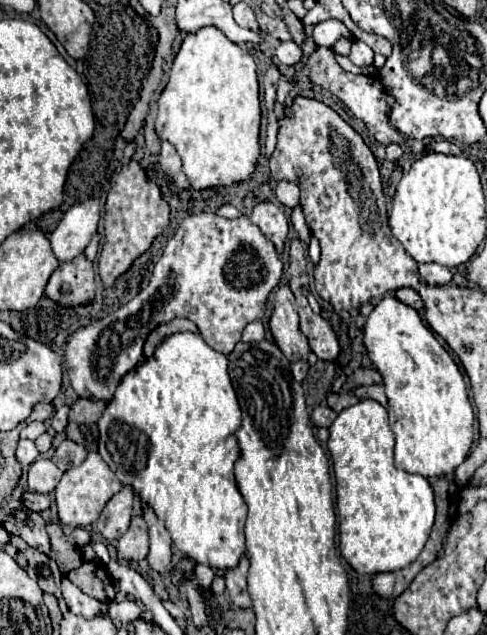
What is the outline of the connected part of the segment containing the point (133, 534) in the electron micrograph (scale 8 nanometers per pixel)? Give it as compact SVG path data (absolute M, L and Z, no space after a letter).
M134 516L128 532L118 540L118 554L128 562L138 562L148 556L148 526L142 516Z

